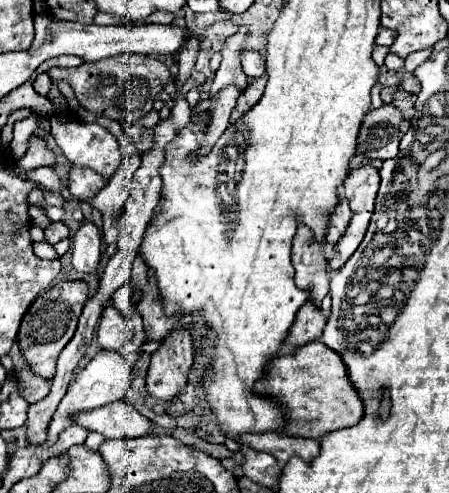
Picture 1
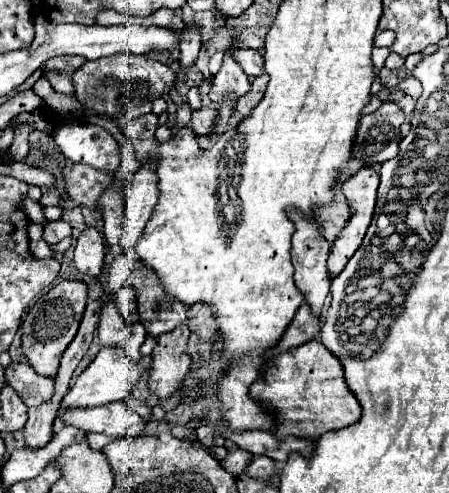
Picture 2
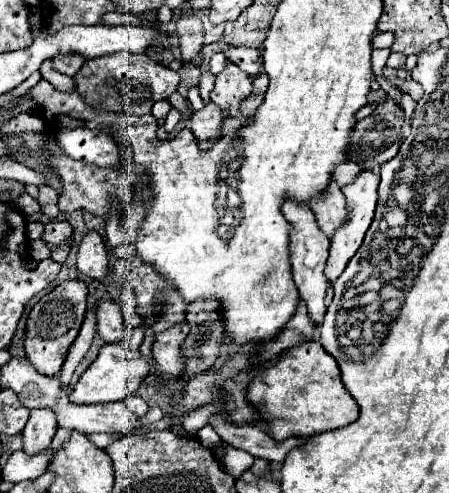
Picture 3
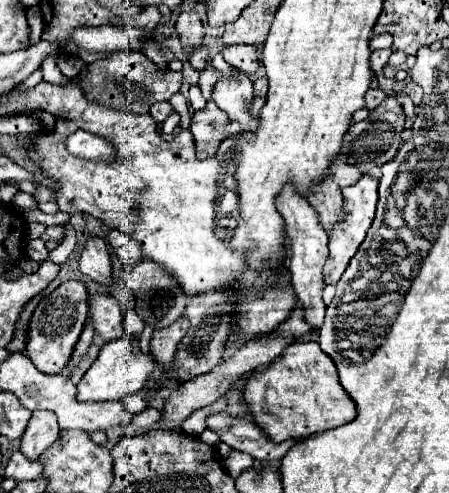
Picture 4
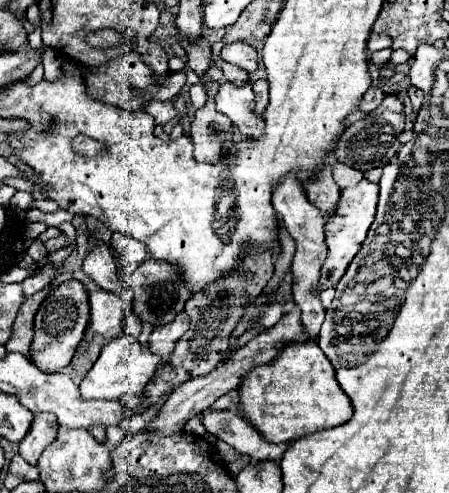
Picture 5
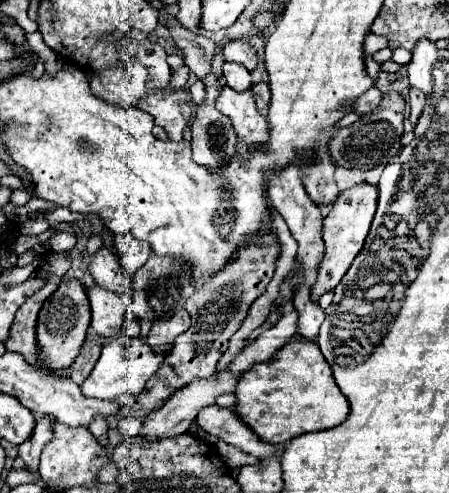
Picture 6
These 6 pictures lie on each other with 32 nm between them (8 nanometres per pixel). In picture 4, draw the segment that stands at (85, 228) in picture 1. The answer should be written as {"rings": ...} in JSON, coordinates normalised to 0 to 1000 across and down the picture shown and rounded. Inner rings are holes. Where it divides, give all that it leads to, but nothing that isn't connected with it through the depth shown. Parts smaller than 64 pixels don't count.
{"rings":[[[200,479],[187,495],[187,507],[178,515],[178,552],[200,560],[227,580],[249,580],[249,540],[245,540],[245,515],[236,507],[236,491],[218,479]]]}

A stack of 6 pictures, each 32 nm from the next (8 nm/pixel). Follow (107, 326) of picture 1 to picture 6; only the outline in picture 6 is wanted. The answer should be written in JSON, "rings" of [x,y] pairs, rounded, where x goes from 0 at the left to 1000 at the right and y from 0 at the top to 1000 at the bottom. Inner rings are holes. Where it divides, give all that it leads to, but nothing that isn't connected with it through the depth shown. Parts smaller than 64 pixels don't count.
{"rings":[[[209,580],[200,592],[203,655],[198,675],[254,686],[267,677],[281,641],[281,617],[254,592]]]}

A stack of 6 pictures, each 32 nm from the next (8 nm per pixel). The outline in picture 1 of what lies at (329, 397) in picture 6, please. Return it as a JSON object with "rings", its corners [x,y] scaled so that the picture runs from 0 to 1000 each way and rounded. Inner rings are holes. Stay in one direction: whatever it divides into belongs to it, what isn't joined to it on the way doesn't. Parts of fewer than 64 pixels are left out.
{"rings":[[[686,694],[650,718],[619,718],[592,751],[592,771],[570,779],[570,795],[615,803],[633,819],[641,864],[628,880],[713,892],[739,872],[793,864],[811,844],[811,815],[771,759],[771,738],[753,714],[717,694]]]}

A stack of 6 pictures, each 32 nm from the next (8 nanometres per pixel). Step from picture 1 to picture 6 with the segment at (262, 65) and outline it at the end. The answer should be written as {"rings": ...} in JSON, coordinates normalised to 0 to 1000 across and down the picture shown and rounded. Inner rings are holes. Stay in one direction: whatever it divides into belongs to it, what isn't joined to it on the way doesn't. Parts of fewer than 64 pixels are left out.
{"rings":[[[521,81],[521,85],[508,85],[499,89],[494,97],[494,110],[499,110],[499,122],[503,126],[526,126],[526,130],[539,130],[548,142],[566,142],[570,130],[575,130],[575,114],[570,114],[570,101],[548,85],[548,81]]]}

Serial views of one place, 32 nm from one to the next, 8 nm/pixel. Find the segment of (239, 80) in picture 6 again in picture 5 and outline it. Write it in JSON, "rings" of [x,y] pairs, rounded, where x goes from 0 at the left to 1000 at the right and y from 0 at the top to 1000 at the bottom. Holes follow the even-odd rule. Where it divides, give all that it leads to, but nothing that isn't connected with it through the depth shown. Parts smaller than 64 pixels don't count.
{"rings":[[[486,122],[481,130],[486,130],[486,138],[499,146],[499,158],[512,158],[512,162],[521,162],[521,166],[530,166],[530,162],[539,162],[539,158],[552,158],[552,150],[548,150],[543,142],[535,142],[530,134],[517,134],[517,130],[499,126],[499,122]]]}

